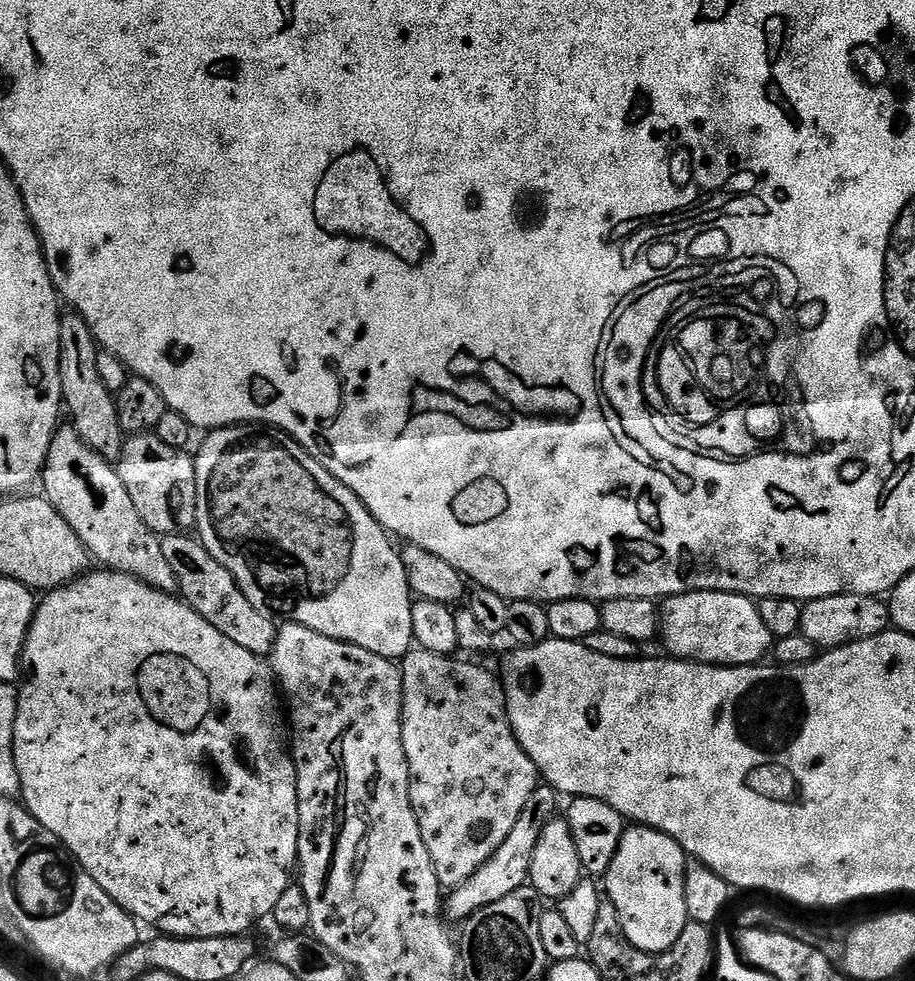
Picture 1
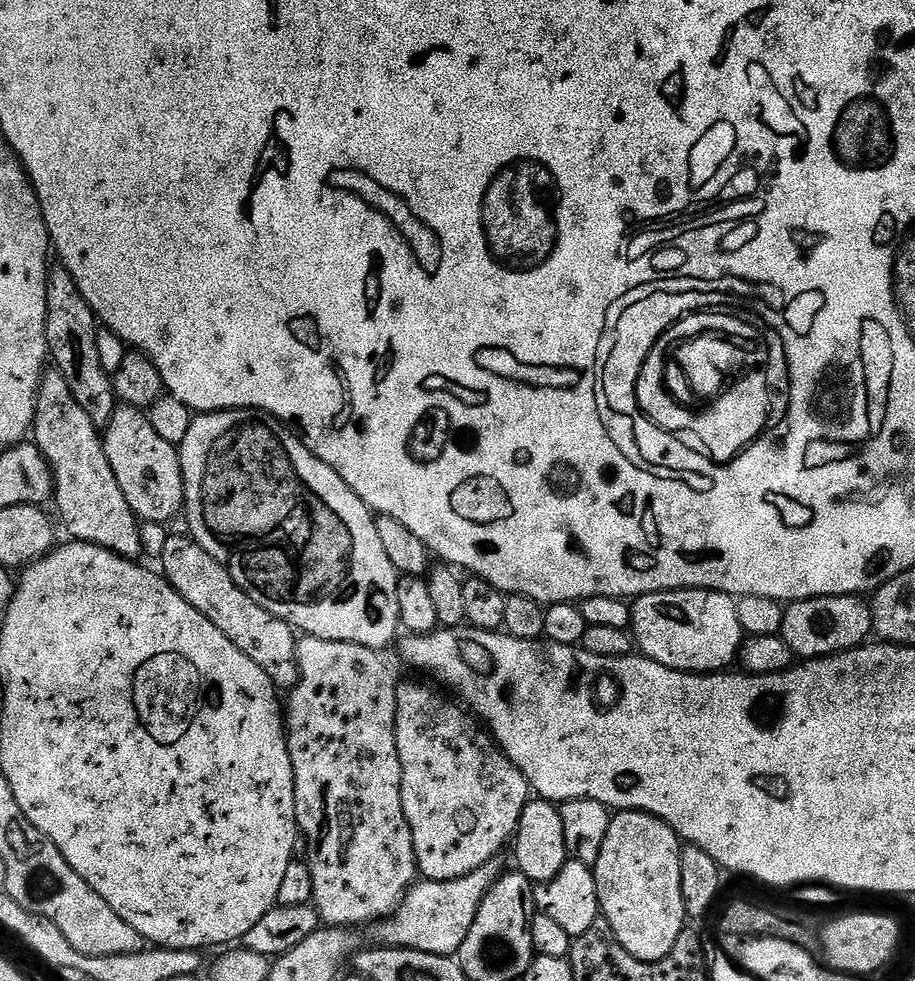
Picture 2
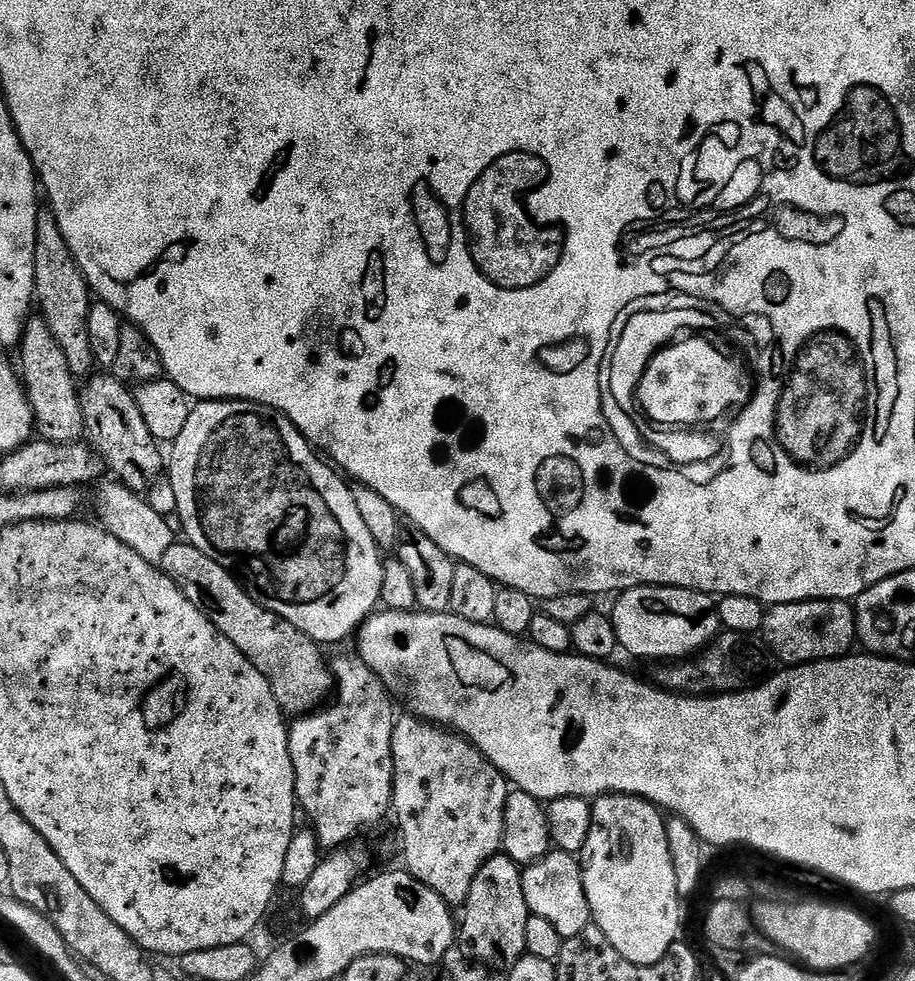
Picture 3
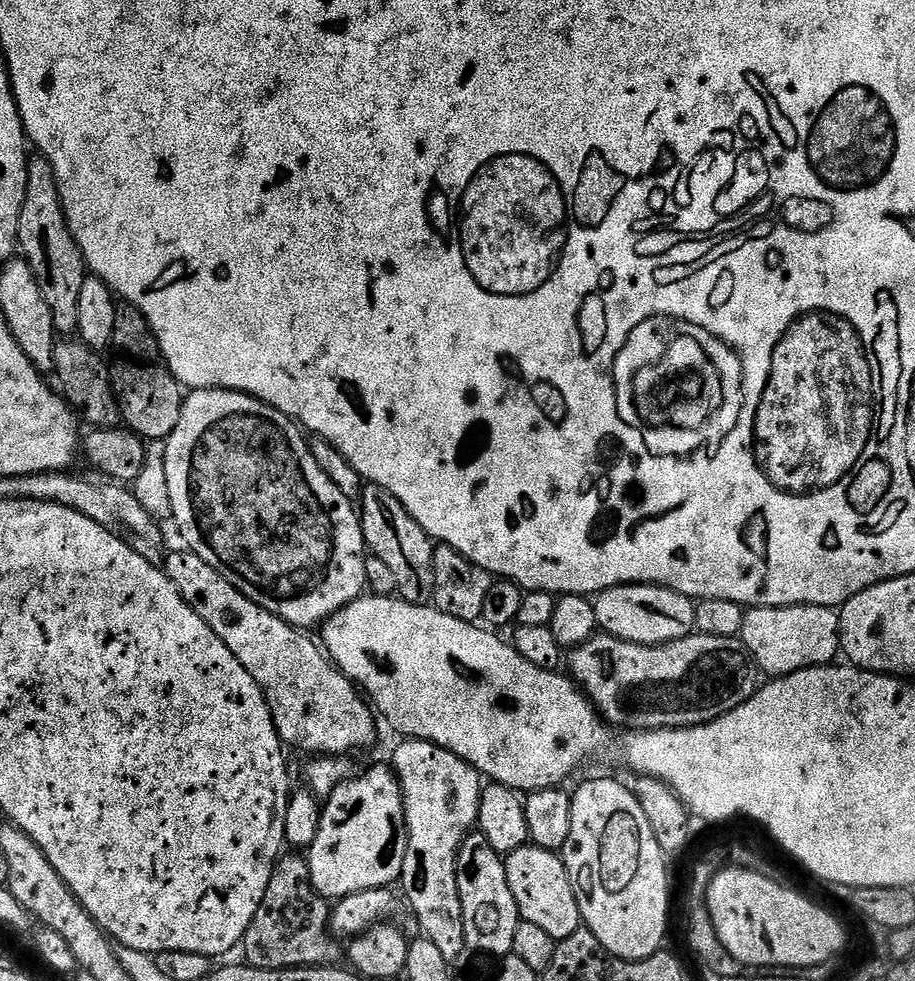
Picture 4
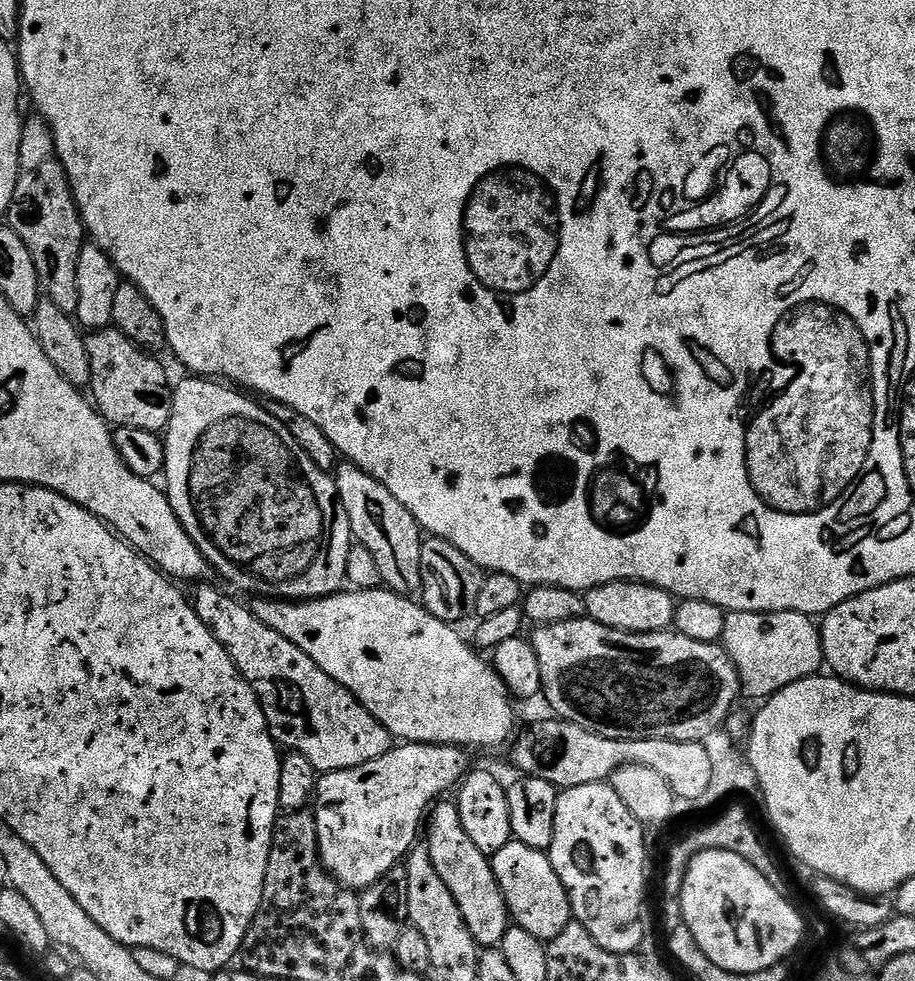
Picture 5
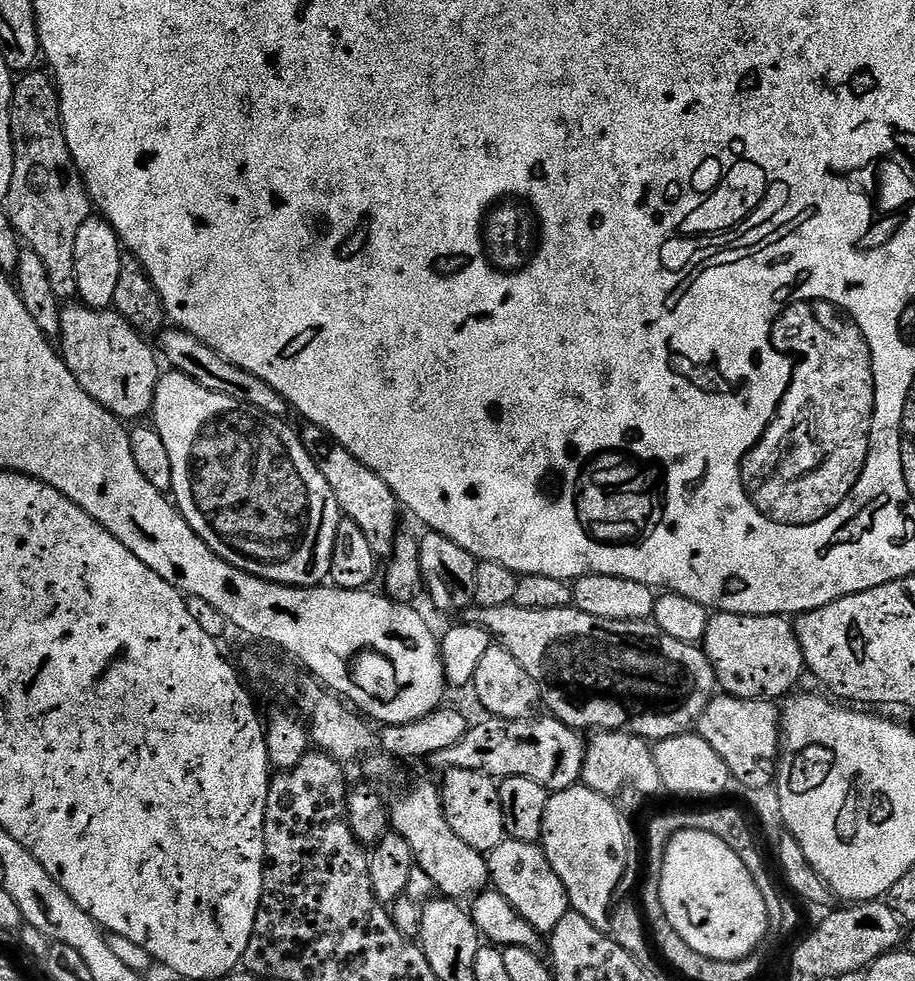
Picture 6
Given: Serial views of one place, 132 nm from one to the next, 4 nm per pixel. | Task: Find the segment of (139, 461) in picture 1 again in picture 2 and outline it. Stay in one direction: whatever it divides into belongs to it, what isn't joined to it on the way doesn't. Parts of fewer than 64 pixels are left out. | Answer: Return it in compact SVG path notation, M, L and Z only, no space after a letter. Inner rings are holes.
M116 407L108 419L108 427L103 429L102 439L106 458L110 462L110 470L114 470L114 478L118 478L118 486L122 486L122 495L126 498L126 502L130 502L130 510L136 515L137 521L167 525L168 520L181 515L184 507L184 471L180 465L177 445L166 442L166 438L161 438L141 409Z

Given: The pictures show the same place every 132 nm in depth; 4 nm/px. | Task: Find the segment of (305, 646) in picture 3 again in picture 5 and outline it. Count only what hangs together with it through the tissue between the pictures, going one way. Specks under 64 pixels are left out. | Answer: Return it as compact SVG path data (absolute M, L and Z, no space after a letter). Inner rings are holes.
M201 583L196 600L194 596L198 618L207 624L214 638L218 638L236 669L254 690L266 714L270 734L281 749L302 754L320 774L363 766L391 750L392 733L346 690L346 686L330 678L330 674L326 674L310 654L298 650L290 638L282 638L278 630L270 630L266 622L258 622L247 603L227 596L222 589L208 583Z

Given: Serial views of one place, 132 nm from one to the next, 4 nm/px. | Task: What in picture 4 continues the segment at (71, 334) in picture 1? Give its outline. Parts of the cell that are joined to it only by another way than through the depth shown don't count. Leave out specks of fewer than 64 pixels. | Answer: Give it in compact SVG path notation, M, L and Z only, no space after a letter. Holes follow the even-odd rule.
M39 154L33 155L28 162L26 202L22 206L18 226L19 251L23 259L28 261L30 270L38 282L38 290L42 290L42 298L46 298L46 303L50 305L50 314L54 314L57 333L75 333L78 326L78 298L86 275L84 255L78 242L74 242L74 234L70 234L54 170L50 162Z

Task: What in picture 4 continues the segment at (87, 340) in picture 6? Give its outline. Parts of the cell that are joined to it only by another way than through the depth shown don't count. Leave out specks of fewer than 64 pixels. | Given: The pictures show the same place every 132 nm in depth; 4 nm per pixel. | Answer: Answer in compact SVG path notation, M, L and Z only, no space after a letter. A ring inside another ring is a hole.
M123 362L111 369L112 389L120 404L123 423L133 432L144 437L145 441L167 441L168 435L178 426L182 414L185 393L172 373L160 366L141 366L136 362Z

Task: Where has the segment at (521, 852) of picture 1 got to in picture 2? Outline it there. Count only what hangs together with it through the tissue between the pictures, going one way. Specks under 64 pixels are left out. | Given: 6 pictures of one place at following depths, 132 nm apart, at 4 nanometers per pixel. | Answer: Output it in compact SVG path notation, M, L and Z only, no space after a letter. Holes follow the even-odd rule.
M497 858L486 862L457 880L421 879L413 884L396 911L387 920L379 921L376 936L380 940L377 941L389 948L426 950L426 954L455 957L462 942L466 942L466 934L470 934L470 926L474 926L474 914L478 914L482 898L505 871L502 861Z

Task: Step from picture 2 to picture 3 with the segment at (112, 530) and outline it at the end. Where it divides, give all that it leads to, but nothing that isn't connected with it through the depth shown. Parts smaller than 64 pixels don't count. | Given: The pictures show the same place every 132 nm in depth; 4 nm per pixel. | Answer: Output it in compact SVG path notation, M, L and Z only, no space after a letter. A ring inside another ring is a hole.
M42 318L29 319L18 345L19 352L18 375L28 394L32 422L39 439L59 444L77 443L85 435L78 377L70 370L62 346L54 342L54 334L50 334L50 326L46 326Z

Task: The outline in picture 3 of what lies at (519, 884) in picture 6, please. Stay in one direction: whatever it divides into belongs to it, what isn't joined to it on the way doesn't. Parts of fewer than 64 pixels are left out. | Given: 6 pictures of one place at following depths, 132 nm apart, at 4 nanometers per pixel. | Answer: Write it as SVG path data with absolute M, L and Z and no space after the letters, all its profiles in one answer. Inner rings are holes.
M553 850L538 862L527 865L521 871L522 895L526 898L529 913L546 918L565 940L574 938L592 923L590 902L586 902L586 890L582 886L582 870L579 859L573 853Z

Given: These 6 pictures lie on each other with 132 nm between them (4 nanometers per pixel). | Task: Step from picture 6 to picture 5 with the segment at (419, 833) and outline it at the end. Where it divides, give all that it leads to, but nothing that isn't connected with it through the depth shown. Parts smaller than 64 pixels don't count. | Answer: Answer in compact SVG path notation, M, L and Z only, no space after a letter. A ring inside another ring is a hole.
M437 803L431 809L430 823L426 828L426 836L428 832L426 847L430 860L434 862L434 870L438 870L438 878L446 882L446 890L454 894L454 902L458 902L458 910L477 945L481 949L495 948L502 942L510 926L508 907L502 898L498 878L494 878L490 857L482 854L482 850L474 846L470 834L462 830L462 818L455 803L444 803Z

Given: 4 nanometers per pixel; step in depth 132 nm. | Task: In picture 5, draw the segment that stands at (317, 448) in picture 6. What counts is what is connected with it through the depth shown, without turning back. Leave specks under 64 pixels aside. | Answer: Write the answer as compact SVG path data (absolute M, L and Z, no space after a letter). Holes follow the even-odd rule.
M337 463L334 479L338 503L346 510L346 518L350 518L355 543L366 546L366 550L374 554L384 584L391 591L400 596L415 597L422 589L424 540L420 523L406 506L402 506L402 502L398 502L398 498L394 498L394 494L390 494L390 490L386 490L386 486L382 486L382 482L363 472L357 464Z

